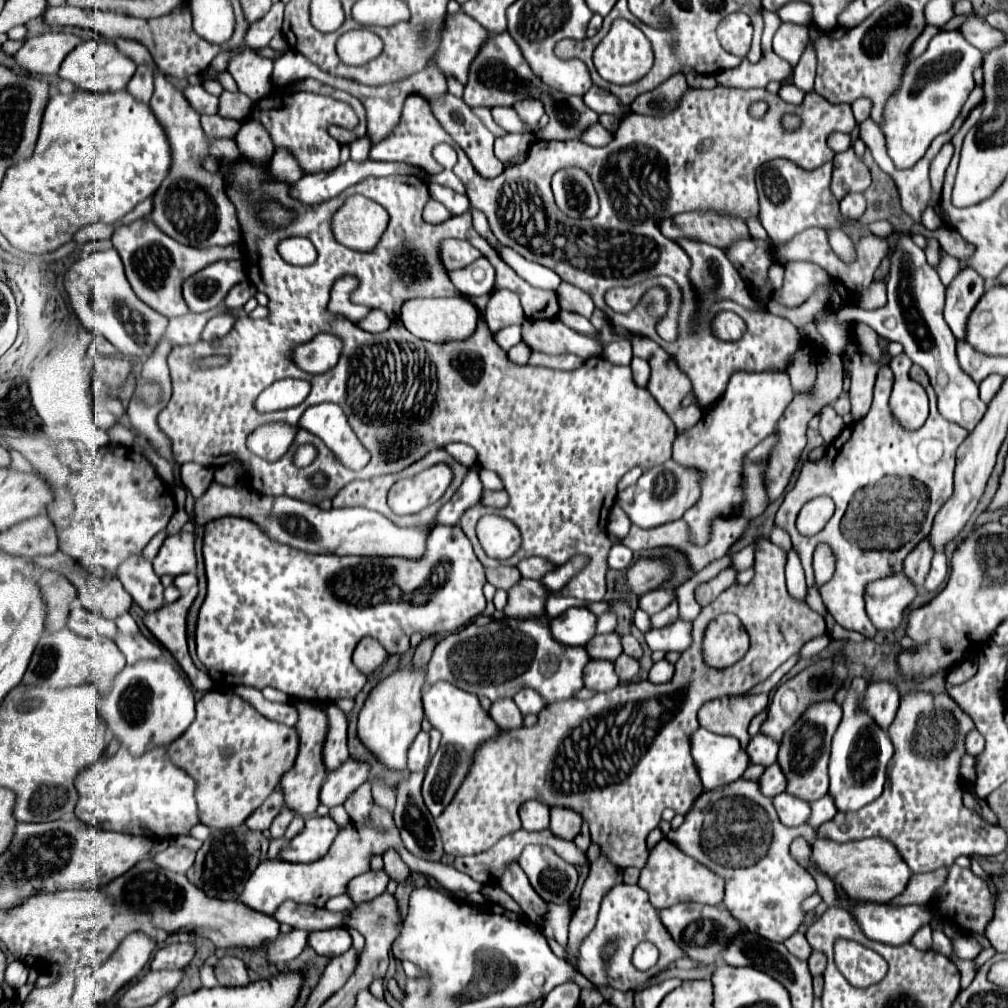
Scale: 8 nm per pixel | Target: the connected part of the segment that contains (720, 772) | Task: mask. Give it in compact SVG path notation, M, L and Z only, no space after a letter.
M704 728L692 734L692 756L696 760L704 790L730 784L746 772L750 756L732 736L718 736Z

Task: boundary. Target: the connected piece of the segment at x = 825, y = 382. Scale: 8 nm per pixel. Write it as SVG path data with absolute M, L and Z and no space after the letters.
M824 352L818 358L818 376L816 376L814 386L808 392L796 394L794 400L790 402L790 406L786 408L784 416L780 418L780 424L776 428L776 432L780 434L780 444L774 448L772 458L770 458L770 464L768 464L768 470L766 470L766 484L768 484L770 503L778 499L786 490L786 486L788 486L794 470L796 470L796 464L800 460L800 454L802 454L802 450L806 446L806 428L808 428L808 422L824 406L836 402L836 398L842 392L842 378L844 378L844 368L842 368L840 356L838 354L832 354L832 352Z

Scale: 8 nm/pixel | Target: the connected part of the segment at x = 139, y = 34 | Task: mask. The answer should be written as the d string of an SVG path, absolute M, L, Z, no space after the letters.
M180 4L176 10L172 10L168 16L152 18L152 20L140 20L124 14L110 14L110 12L94 12L94 10L82 10L82 8L72 8L72 6L60 6L60 8L48 8L46 12L46 22L52 26L80 26L80 28L90 28L98 32L104 38L114 38L114 36L126 36L126 38L136 38L140 40L152 54L156 66L172 78L188 78L194 74L202 74L210 62L220 54L220 52L230 52L236 50L244 44L244 36L250 28L248 20L244 24L244 14L236 14L236 32L234 38L228 40L226 44L210 44L204 38L200 38L194 28L192 28L192 16L190 8Z

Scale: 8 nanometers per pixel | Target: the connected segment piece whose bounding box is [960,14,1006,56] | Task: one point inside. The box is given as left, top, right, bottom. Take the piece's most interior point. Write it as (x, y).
(985, 38)

